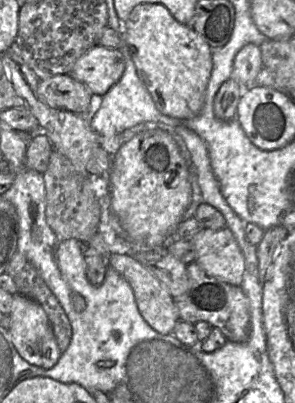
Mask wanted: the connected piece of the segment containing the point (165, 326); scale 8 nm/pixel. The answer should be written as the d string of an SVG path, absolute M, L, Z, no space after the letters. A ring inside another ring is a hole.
M110 253L108 255L108 264L116 270L132 288L138 310L148 325L163 335L173 333L180 319L175 300L171 297L166 287L132 255Z

